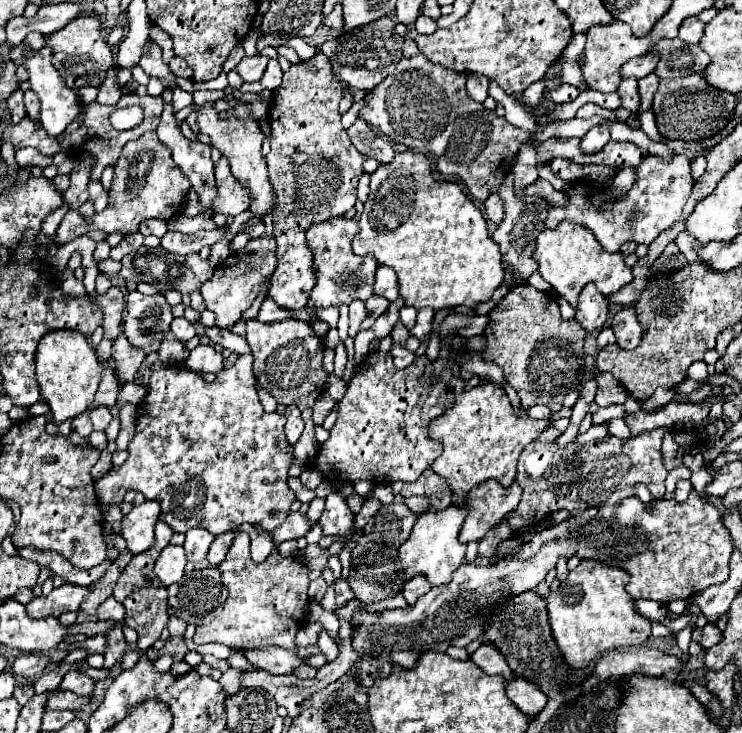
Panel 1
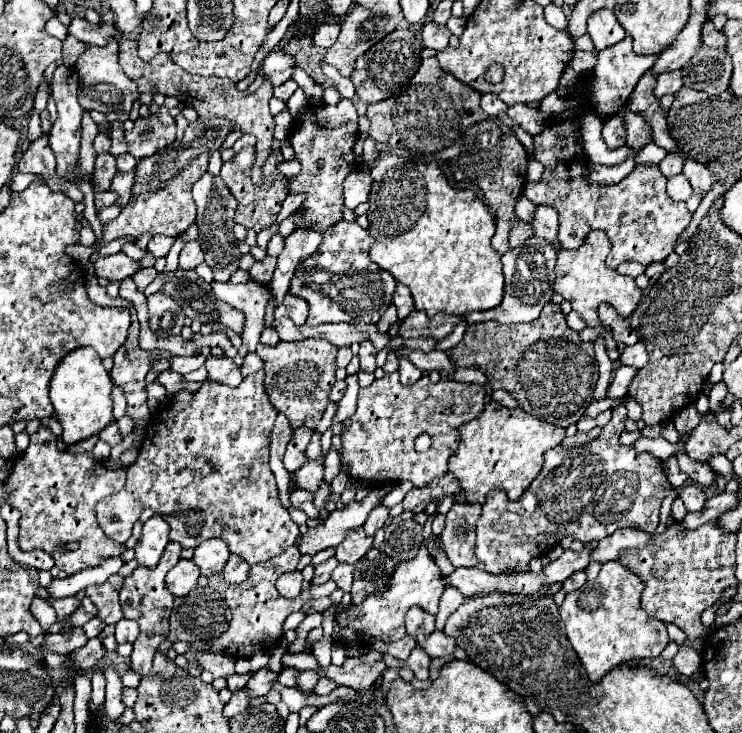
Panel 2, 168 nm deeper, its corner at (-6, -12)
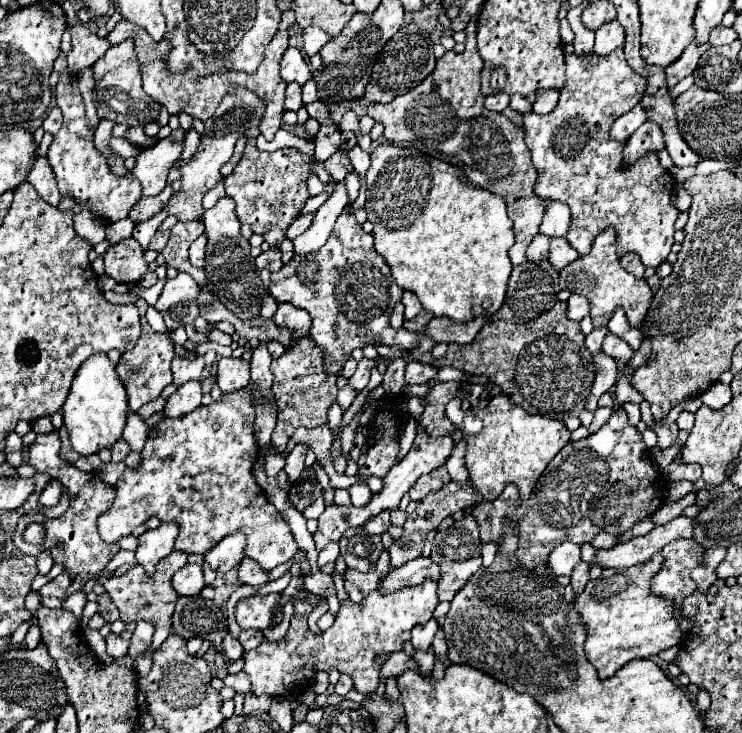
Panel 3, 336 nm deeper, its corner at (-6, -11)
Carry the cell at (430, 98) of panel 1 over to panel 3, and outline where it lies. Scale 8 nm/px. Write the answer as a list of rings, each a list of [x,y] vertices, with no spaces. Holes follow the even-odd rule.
[[[471,19],[467,27],[467,49],[463,53],[447,51],[441,59],[437,59],[435,71],[413,91],[407,91],[385,105],[369,105],[367,115],[385,125],[383,135],[387,141],[395,145],[411,145],[413,149],[425,149],[425,143],[433,143],[425,153],[457,165],[461,177],[465,177],[467,183],[501,195],[507,201],[507,213],[515,223],[513,231],[517,241],[509,249],[509,259],[513,265],[521,265],[527,263],[525,251],[539,233],[549,199],[535,195],[537,171],[531,163],[531,151],[523,141],[525,131],[505,115],[485,111],[483,107],[483,59],[477,55],[477,19]]]

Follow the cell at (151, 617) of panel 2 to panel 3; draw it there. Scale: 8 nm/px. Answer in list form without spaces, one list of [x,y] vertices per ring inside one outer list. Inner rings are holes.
[[[173,551],[171,555],[167,555],[157,565],[157,571],[151,577],[145,573],[145,569],[141,565],[135,565],[127,573],[123,573],[121,577],[111,577],[105,583],[105,591],[111,597],[111,601],[117,605],[117,609],[121,613],[121,621],[125,621],[125,623],[131,623],[131,621],[151,621],[151,623],[155,623],[155,637],[153,637],[151,651],[147,651],[145,655],[141,655],[133,663],[139,677],[145,677],[145,673],[149,673],[149,669],[153,667],[151,657],[153,657],[155,647],[159,647],[171,633],[171,615],[173,615],[175,603],[179,599],[177,591],[171,585],[171,577],[175,575],[175,571],[179,571],[185,565],[187,565],[187,555],[181,553],[181,551]]]

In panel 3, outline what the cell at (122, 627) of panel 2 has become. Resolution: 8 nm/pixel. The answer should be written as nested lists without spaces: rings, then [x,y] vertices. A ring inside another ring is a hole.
[[[139,621],[135,631],[133,631],[133,637],[131,637],[131,647],[129,647],[129,657],[139,657],[143,655],[145,651],[149,651],[151,647],[151,641],[153,641],[153,633],[155,633],[155,627],[153,623],[149,621]]]

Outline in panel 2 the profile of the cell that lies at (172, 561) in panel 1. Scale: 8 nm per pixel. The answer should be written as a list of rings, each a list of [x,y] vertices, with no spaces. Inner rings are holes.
[[[179,560],[173,570],[167,572],[167,588],[173,596],[185,596],[191,588],[195,588],[199,578],[199,568],[193,560]]]

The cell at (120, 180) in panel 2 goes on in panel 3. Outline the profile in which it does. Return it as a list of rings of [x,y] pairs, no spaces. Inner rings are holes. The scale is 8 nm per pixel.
[[[161,139],[155,147],[145,149],[137,157],[137,165],[131,171],[143,185],[143,195],[159,195],[167,185],[169,169],[181,159],[183,141]]]

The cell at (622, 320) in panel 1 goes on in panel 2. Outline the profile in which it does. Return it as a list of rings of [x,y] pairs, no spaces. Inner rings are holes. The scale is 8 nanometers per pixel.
[[[637,342],[633,346],[619,344],[619,354],[621,354],[621,362],[627,364],[627,366],[633,366],[633,368],[643,368],[649,360],[643,342]]]

